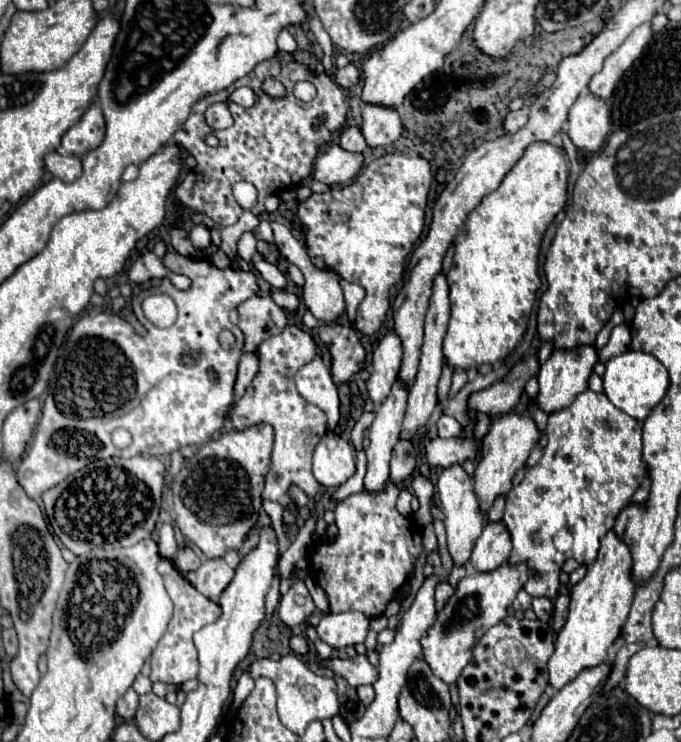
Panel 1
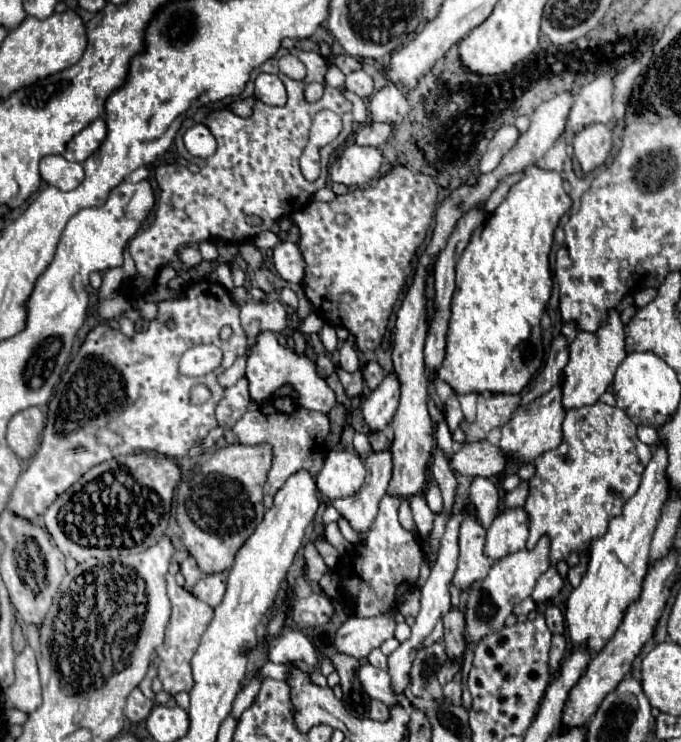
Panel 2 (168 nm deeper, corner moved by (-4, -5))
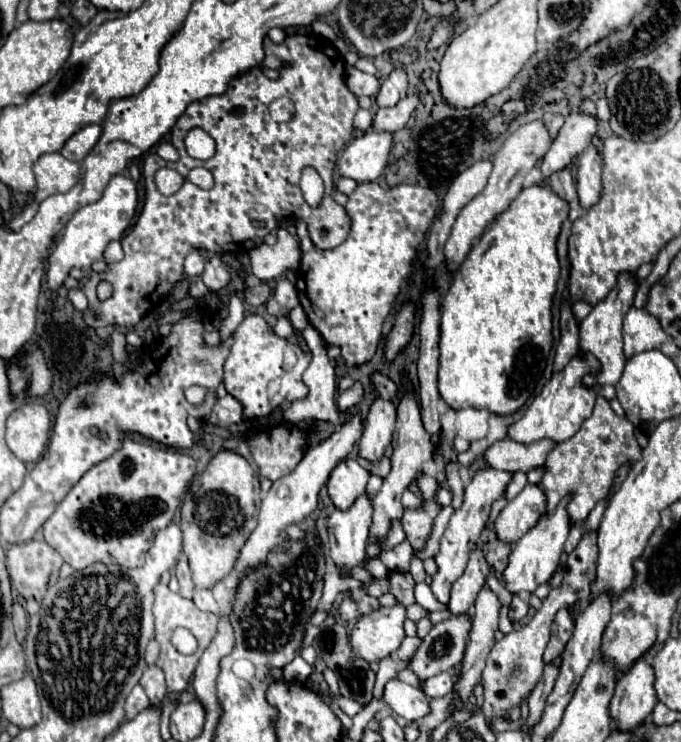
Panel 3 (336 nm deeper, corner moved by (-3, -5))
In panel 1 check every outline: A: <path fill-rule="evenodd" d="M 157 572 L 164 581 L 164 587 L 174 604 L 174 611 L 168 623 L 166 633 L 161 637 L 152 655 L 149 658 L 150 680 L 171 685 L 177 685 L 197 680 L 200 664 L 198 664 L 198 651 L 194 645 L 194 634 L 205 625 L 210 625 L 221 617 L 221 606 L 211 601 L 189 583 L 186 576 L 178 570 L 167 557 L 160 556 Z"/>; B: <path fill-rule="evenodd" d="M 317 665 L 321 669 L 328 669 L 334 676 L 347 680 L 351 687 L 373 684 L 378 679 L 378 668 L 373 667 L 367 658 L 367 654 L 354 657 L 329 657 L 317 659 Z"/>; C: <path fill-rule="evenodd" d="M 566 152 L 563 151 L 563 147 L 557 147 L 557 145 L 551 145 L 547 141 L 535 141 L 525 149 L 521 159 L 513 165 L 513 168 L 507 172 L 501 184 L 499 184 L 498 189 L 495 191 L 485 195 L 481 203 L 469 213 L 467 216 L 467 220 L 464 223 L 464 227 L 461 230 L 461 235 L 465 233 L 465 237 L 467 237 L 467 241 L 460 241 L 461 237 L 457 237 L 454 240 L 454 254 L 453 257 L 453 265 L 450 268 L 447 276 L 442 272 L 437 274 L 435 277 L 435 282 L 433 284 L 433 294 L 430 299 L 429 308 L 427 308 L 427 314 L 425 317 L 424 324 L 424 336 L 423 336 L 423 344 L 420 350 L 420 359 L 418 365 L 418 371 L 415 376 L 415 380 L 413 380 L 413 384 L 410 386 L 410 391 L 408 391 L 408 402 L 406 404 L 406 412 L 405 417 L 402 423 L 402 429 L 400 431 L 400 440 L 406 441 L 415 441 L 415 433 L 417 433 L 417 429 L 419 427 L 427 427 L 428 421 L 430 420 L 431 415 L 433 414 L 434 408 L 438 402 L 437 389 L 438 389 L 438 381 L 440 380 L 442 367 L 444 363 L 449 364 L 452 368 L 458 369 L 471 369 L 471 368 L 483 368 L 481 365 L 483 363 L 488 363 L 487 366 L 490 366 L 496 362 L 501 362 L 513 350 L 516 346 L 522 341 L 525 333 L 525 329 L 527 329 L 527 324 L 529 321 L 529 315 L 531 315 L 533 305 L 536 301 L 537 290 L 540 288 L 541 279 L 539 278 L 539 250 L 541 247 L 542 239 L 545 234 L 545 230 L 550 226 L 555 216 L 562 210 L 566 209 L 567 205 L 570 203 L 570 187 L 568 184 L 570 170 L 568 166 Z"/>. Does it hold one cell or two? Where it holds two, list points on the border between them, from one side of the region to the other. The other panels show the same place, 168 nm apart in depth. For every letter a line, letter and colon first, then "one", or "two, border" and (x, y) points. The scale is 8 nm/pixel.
A: one
B: one
C: two, border (446, 276), (449, 317), (442, 340), (442, 352), (446, 362)

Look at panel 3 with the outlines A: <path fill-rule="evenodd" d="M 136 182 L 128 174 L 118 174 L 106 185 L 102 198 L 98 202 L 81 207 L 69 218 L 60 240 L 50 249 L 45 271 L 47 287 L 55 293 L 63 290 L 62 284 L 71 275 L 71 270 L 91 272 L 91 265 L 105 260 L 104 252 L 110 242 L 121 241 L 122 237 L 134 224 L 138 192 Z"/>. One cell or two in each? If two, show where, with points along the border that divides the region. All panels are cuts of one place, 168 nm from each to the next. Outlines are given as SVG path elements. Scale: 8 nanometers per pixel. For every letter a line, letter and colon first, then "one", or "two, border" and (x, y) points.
A: one

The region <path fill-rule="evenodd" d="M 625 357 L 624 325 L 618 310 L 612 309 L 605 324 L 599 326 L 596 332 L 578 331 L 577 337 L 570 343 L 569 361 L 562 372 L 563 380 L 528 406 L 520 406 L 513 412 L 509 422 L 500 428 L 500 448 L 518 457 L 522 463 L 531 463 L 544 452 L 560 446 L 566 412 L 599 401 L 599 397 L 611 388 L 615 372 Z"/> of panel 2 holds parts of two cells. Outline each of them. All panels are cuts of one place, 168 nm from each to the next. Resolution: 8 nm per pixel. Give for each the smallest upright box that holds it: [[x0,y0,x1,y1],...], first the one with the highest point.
[[562,310,625,411],[500,380,568,463]]

